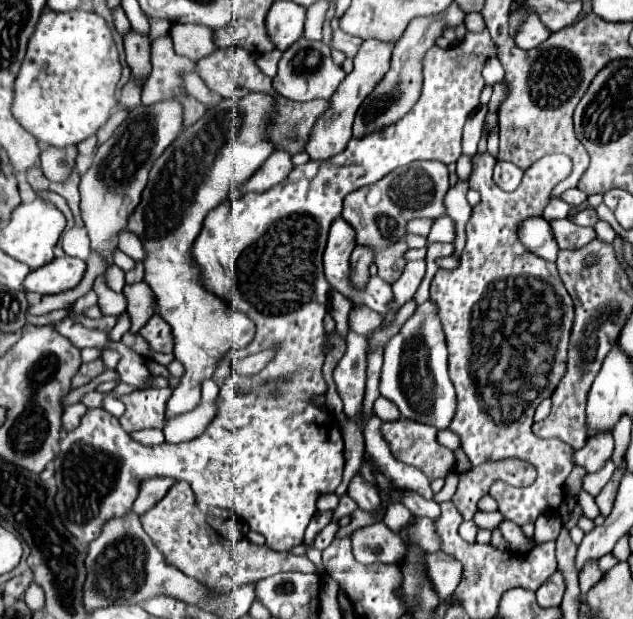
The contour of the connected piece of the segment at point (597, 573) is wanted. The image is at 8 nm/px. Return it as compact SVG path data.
M593 560L593 562L587 562L585 564L585 568L583 568L583 572L579 572L579 584L581 584L581 592L589 592L597 582L599 582L599 578L603 576L603 572L597 568L597 560Z

